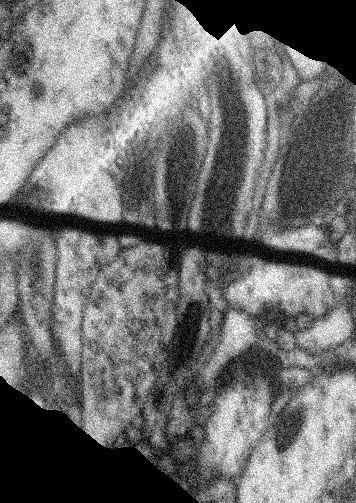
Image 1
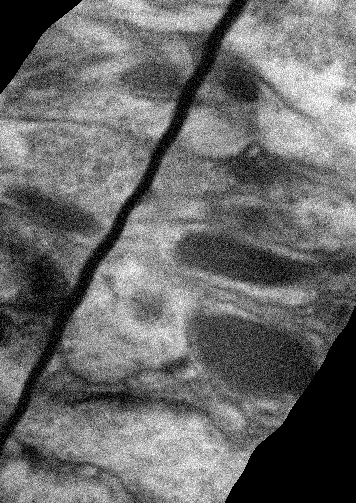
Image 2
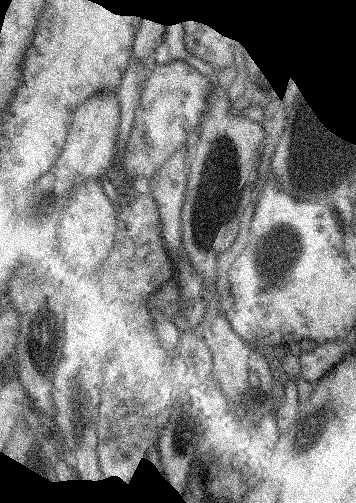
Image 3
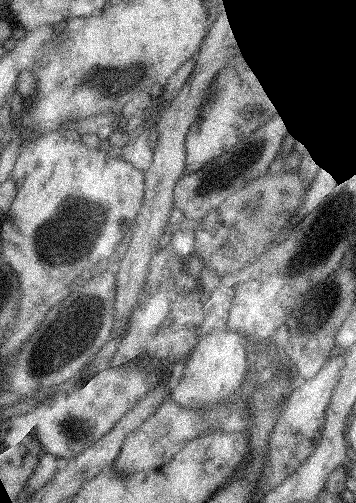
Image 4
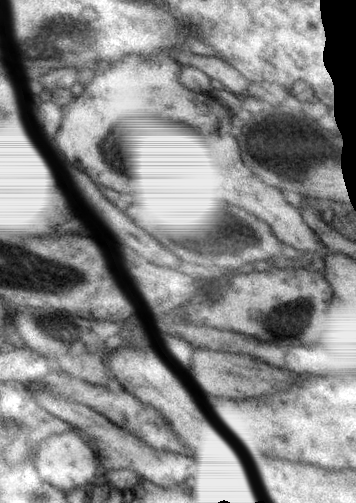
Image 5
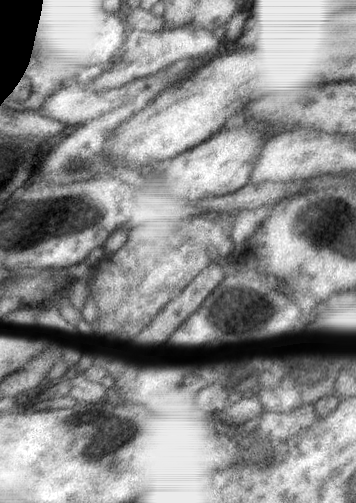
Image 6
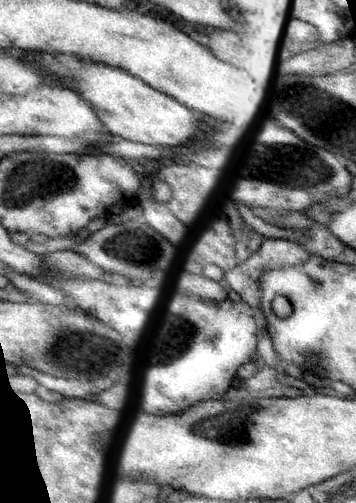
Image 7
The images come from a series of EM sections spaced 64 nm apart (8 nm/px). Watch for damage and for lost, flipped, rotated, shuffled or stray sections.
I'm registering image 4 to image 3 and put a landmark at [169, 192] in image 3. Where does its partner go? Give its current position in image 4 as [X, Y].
[100, 364]

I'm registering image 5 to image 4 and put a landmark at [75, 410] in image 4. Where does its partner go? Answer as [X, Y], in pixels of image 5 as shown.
[282, 303]

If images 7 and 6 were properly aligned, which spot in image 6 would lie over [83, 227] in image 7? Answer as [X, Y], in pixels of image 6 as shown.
[282, 288]

